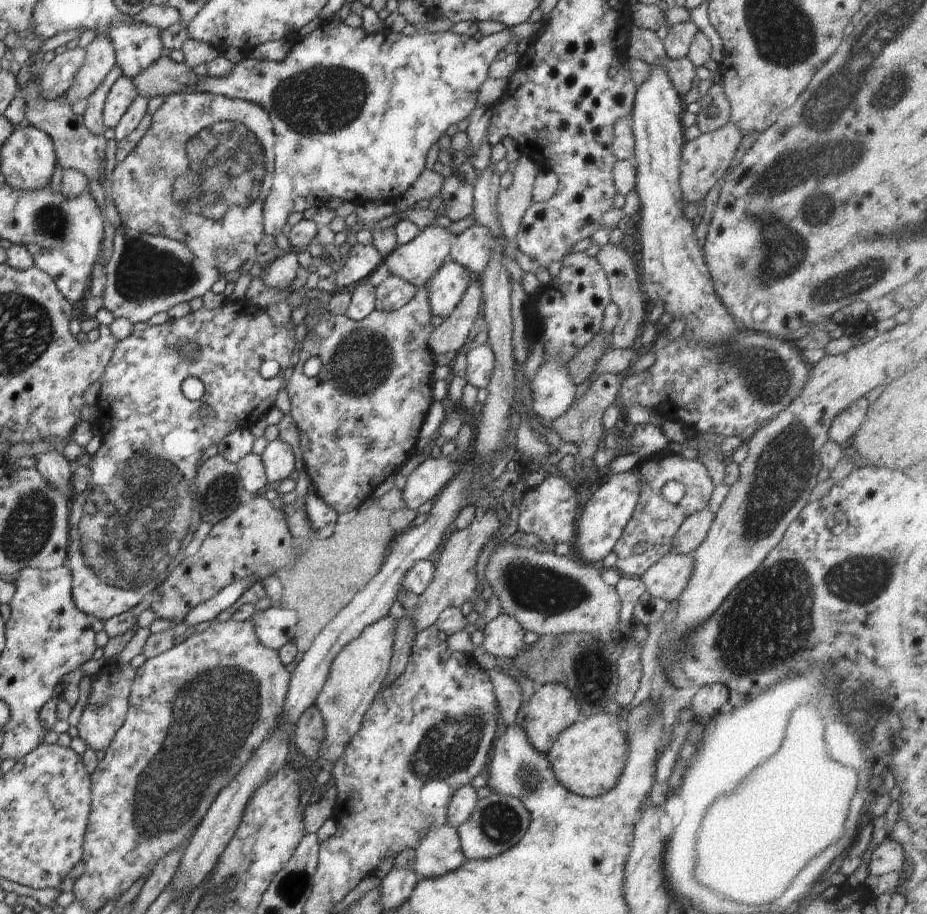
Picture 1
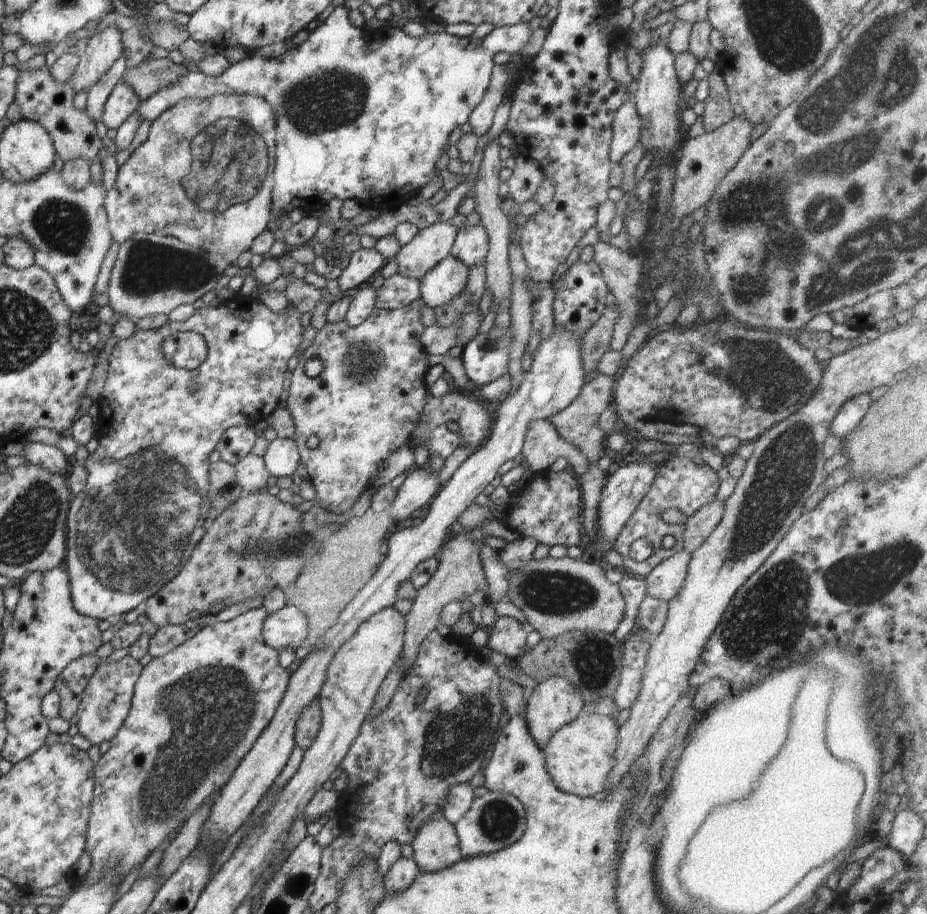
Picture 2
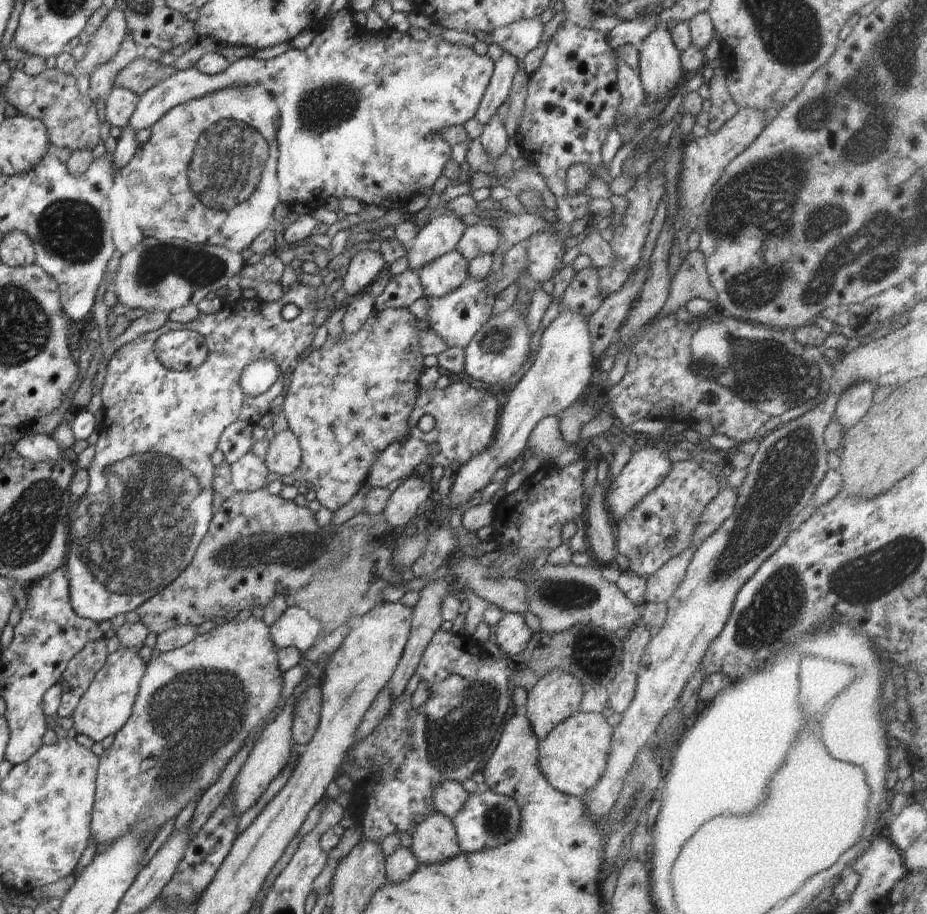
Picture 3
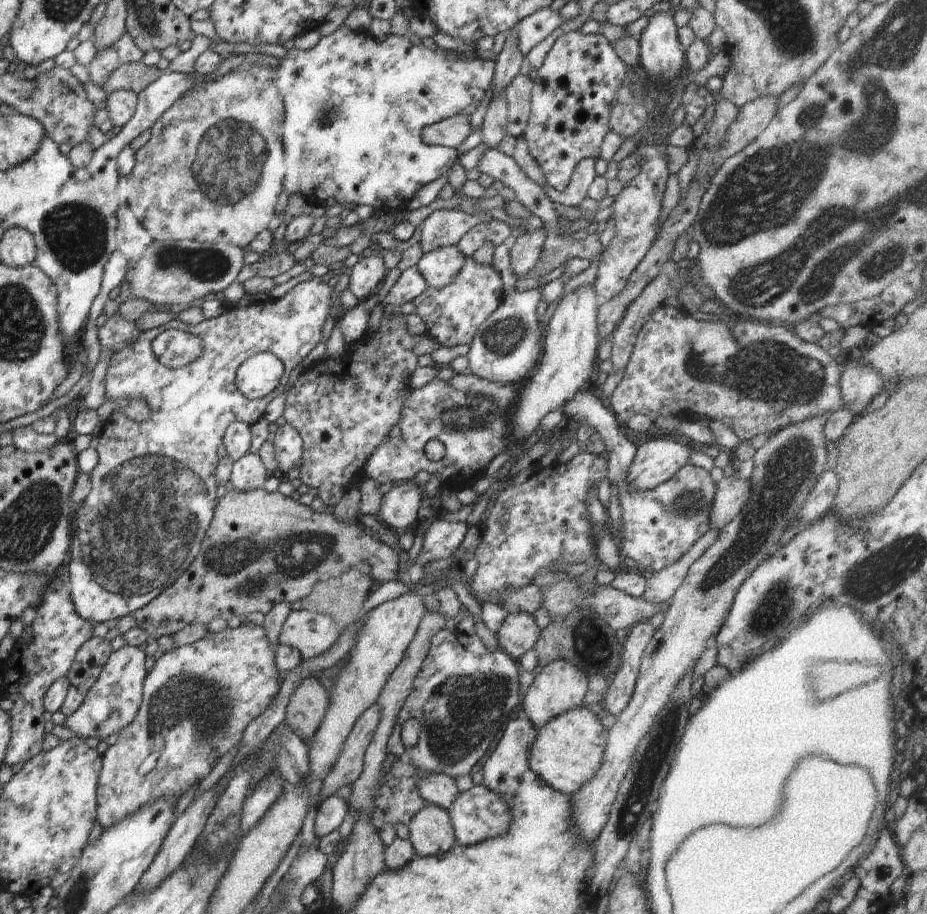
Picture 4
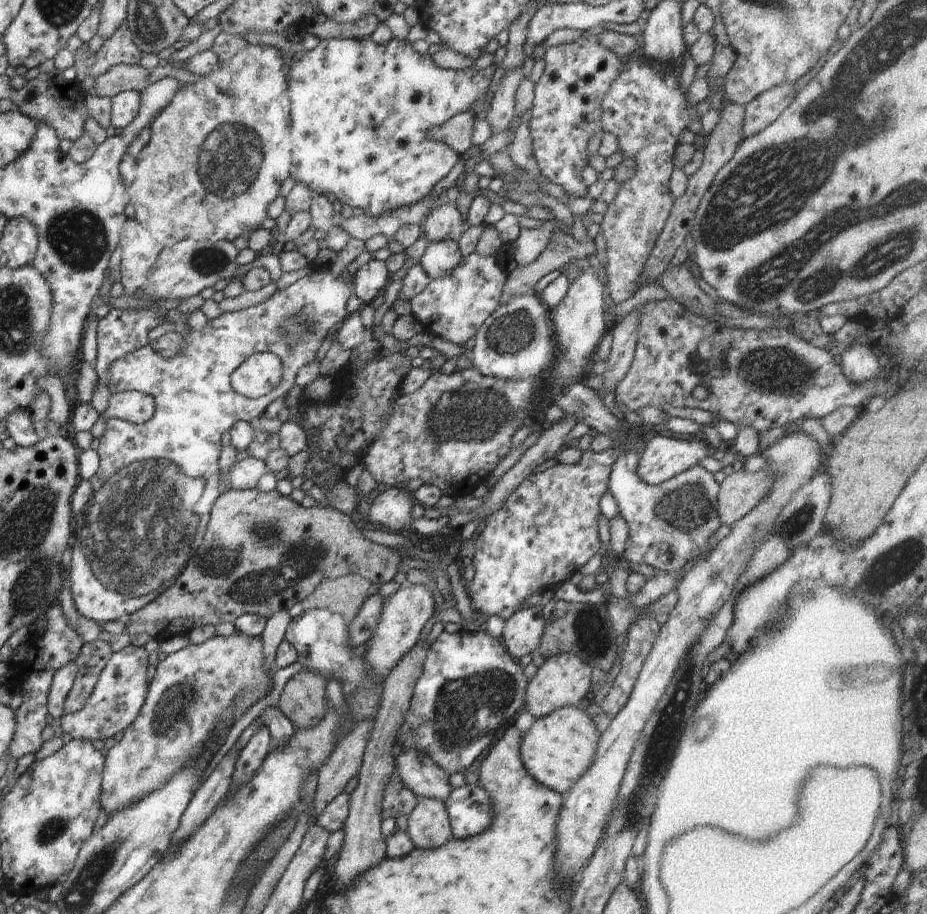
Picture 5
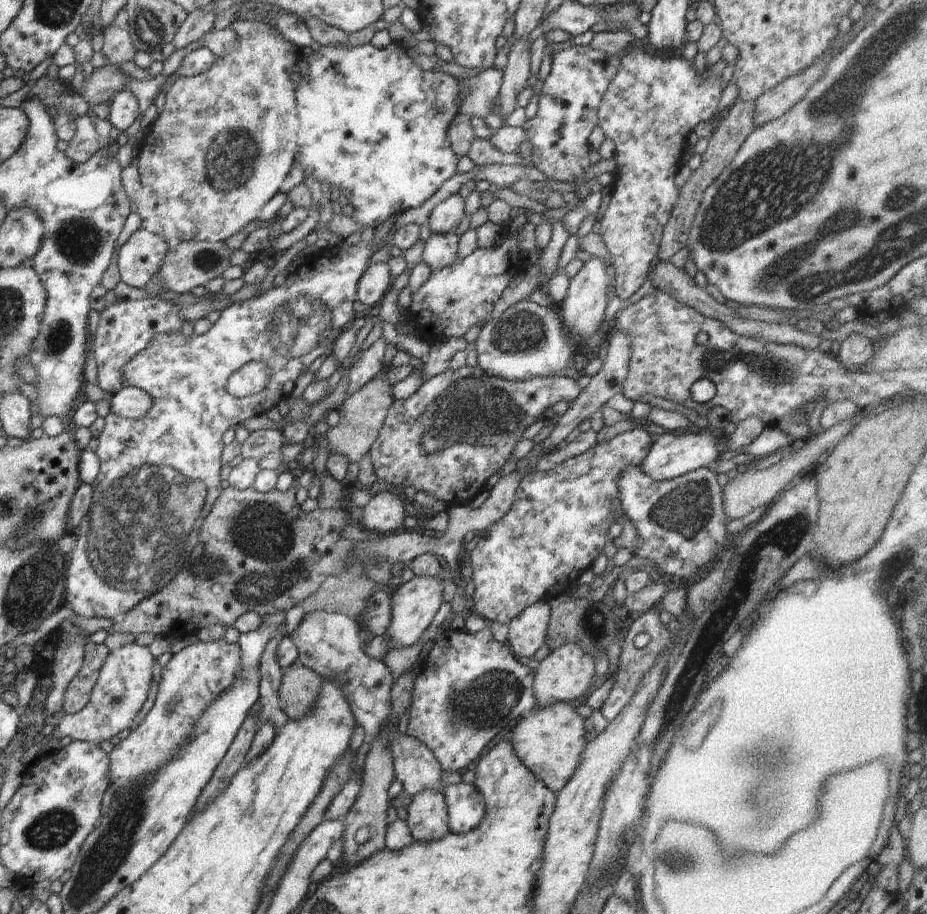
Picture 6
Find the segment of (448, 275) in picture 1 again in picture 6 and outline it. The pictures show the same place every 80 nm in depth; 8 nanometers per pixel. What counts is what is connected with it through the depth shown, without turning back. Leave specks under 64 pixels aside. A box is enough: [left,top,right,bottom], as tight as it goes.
[422,233,459,273]

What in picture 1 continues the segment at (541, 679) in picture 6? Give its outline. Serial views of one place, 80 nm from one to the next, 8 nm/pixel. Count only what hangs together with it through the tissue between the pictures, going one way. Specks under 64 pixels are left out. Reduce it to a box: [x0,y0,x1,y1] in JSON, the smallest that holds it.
[523,682,581,754]

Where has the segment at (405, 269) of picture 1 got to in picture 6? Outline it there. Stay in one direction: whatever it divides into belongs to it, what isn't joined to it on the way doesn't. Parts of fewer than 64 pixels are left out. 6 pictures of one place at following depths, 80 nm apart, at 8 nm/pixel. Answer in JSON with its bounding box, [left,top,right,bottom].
[427,194,465,234]

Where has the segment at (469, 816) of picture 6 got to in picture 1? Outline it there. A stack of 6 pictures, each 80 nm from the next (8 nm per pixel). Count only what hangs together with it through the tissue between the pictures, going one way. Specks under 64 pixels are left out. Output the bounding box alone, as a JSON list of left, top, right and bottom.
[458,792,529,861]

